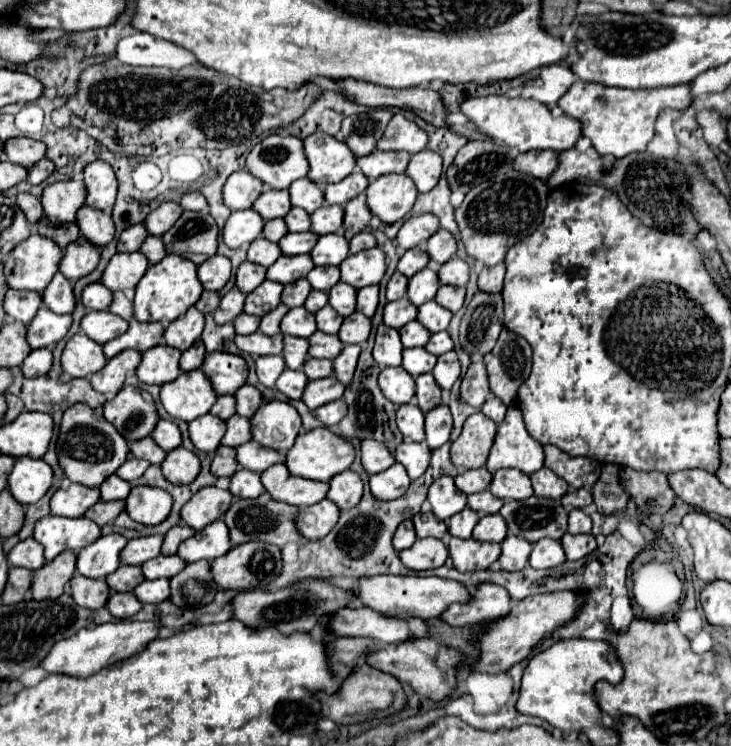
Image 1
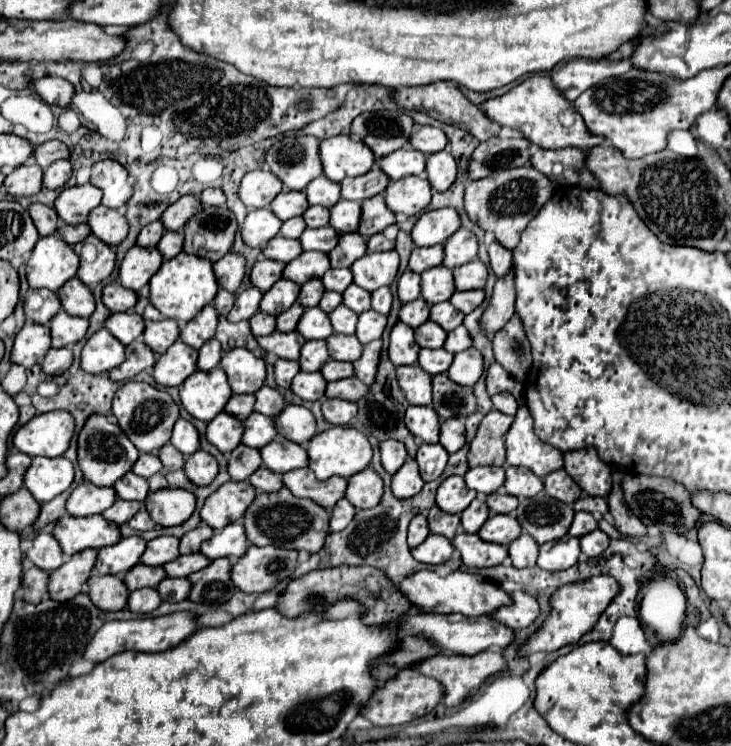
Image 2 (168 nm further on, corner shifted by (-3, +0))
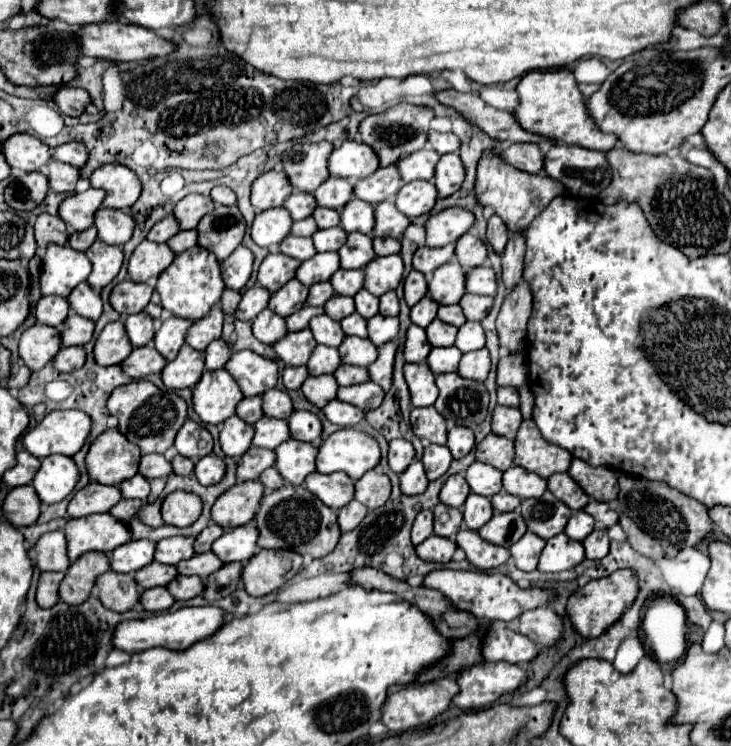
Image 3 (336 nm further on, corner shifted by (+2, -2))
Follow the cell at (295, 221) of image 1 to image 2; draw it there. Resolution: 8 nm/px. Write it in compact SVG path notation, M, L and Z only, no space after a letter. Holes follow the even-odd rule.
M309 206L303 214L303 220L307 224L307 228L321 228L327 226L329 222L329 210L323 206Z

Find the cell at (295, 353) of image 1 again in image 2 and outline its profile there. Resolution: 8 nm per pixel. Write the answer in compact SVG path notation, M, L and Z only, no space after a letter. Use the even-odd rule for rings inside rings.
M307 340L301 346L299 364L303 372L317 372L327 360L329 360L329 354L327 354L325 340Z

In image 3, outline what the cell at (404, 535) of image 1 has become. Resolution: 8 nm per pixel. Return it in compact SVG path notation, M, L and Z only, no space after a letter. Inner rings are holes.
M422 510L416 520L414 520L414 526L412 526L412 544L420 544L424 542L430 534L432 534L432 528L434 528L434 514L432 510Z

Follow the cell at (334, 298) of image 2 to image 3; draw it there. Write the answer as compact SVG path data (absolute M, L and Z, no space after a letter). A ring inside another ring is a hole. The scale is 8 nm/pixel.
M332 296L328 302L326 302L326 314L332 318L332 320L342 320L346 316L350 316L352 312L356 312L354 308L354 300L350 296Z

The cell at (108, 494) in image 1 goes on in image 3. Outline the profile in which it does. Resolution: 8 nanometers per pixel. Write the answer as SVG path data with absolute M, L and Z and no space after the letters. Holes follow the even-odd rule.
M136 474L120 484L120 492L124 498L138 498L138 500L146 502L146 498L150 494L150 482L142 474Z

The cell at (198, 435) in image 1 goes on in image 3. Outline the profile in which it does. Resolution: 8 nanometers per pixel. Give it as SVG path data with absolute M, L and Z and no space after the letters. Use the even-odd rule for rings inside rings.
M232 416L222 424L220 446L226 456L240 458L242 454L246 454L248 448L252 446L252 438L254 438L254 426L246 424L238 416Z

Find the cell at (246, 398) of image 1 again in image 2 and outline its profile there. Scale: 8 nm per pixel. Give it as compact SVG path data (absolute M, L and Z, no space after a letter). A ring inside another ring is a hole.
M263 386L255 392L255 412L261 412L263 416L275 416L283 410L285 402L283 402L283 396L279 394L279 390L275 388L269 388L269 386Z

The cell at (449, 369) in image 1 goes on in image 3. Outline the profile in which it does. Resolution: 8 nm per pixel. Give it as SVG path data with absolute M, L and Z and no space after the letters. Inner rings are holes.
M488 348L466 352L460 360L460 366L458 366L460 376L466 376L466 378L478 380L478 382L484 382L488 372L490 372L490 352L488 352Z

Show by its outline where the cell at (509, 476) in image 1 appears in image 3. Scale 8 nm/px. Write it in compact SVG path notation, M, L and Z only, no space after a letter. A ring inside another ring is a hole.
M512 466L504 472L504 490L518 498L536 498L546 490L546 480L538 474L524 470L522 466Z

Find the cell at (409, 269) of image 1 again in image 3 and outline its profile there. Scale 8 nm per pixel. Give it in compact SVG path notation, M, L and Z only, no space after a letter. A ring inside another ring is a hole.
M448 244L442 248L428 248L428 246L418 248L414 254L414 270L422 274L432 274L438 266L454 258L454 248L456 248L454 244Z

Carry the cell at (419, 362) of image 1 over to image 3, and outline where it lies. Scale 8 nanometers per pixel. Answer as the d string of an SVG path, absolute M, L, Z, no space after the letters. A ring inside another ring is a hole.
M456 346L448 348L432 348L426 364L434 374L442 372L456 372L458 370L458 360L462 358L462 352Z

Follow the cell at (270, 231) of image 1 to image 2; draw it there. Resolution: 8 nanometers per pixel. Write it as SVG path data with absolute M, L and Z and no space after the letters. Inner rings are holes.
M291 218L291 220L283 222L279 234L281 234L283 238L299 238L303 230L305 230L305 222L303 222L303 218Z

